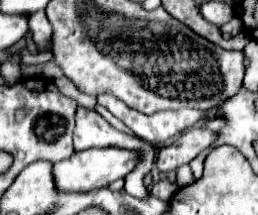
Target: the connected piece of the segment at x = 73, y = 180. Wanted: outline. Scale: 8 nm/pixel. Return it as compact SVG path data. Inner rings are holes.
M88 148L82 152L74 152L68 160L56 162L54 164L54 180L56 188L60 192L88 192L94 188L102 188L112 184L118 178L128 176L136 164L140 162L140 154L136 150L126 150L126 148Z

